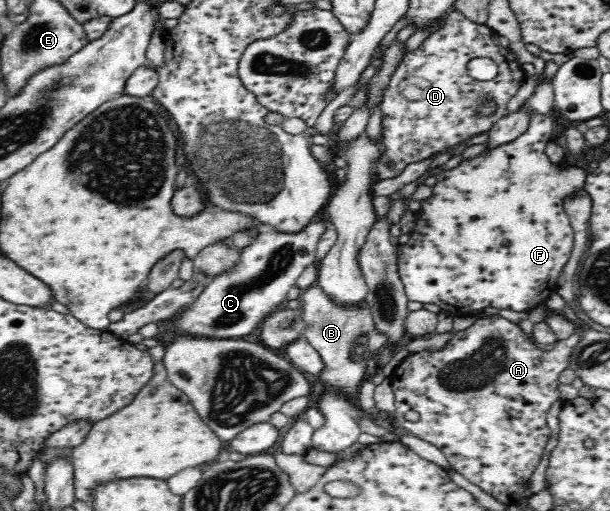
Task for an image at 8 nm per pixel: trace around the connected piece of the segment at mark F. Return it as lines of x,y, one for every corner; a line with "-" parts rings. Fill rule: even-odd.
533,114
531,124
525,134
518,136
511,142
500,144
490,149
485,149
477,156
463,159
459,166
446,169
436,176
437,184
433,186
433,195
426,201
421,201
421,209
417,212
416,224
410,232
411,238
406,244
399,244
396,256
397,272
404,284
404,292
408,301
419,302
421,304
434,304
442,309
443,312
455,316
470,316
472,312
485,311
486,308
496,308
515,312
529,313
539,306
546,303
556,292
561,272
565,264
569,262
569,256
574,248
574,231
570,218
565,213
564,203
567,196
581,191
586,183
588,171
582,166
565,167
554,164
547,155
547,143
554,138
556,121
547,116

